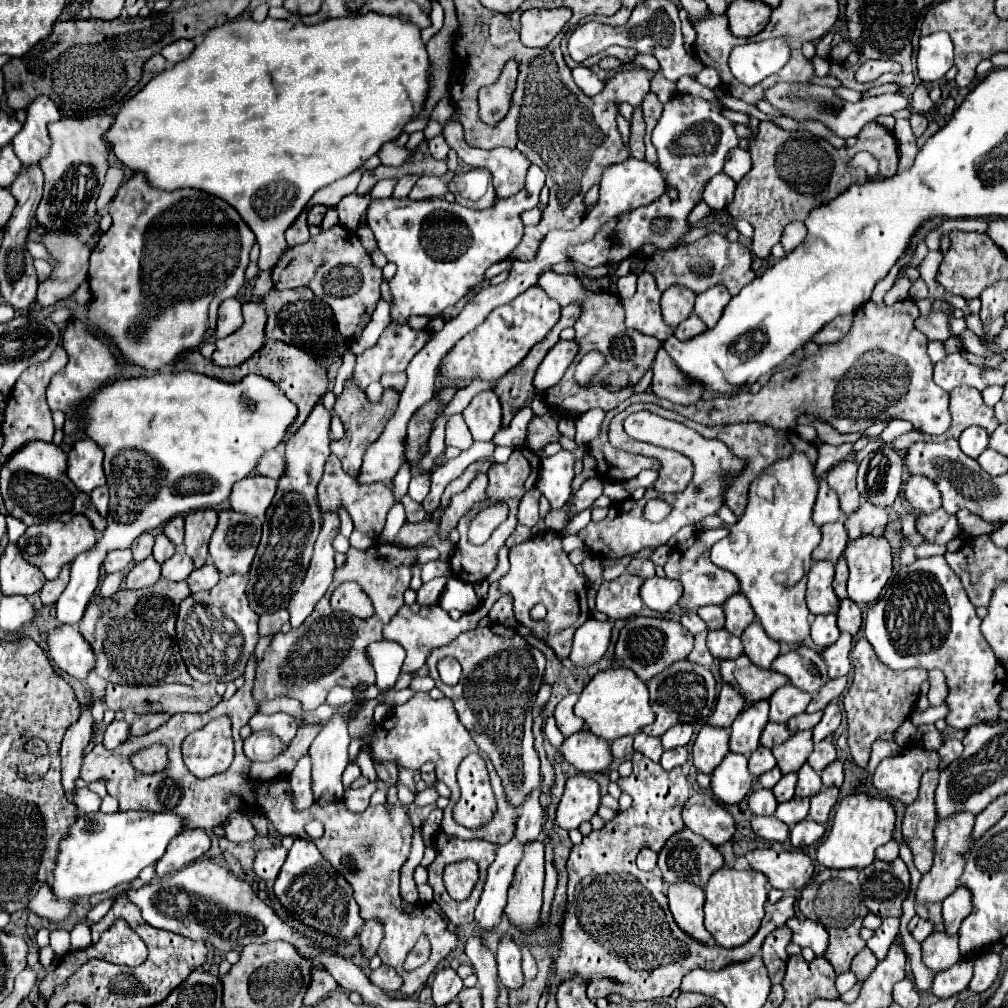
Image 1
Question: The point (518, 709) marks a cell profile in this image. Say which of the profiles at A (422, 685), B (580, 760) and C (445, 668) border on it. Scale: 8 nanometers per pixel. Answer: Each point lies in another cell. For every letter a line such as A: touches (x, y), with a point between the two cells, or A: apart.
A: touches (433, 679)
B: apart
C: touches (452, 684)

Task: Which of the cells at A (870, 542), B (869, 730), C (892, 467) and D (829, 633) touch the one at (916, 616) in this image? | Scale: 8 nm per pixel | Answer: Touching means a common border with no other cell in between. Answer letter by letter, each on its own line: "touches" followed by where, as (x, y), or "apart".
A: touches (879, 595)
B: touches (885, 663)
C: apart
D: apart

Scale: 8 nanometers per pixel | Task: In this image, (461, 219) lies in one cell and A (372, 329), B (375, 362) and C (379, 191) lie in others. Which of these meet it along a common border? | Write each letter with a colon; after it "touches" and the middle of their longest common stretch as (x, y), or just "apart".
A: touches (389, 314)
B: touches (398, 324)
C: touches (381, 198)

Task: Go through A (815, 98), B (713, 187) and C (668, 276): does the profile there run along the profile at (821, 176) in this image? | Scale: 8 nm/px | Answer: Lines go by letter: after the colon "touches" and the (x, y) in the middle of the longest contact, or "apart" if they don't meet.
A: touches (864, 126)
B: touches (733, 196)
C: touches (750, 250)

